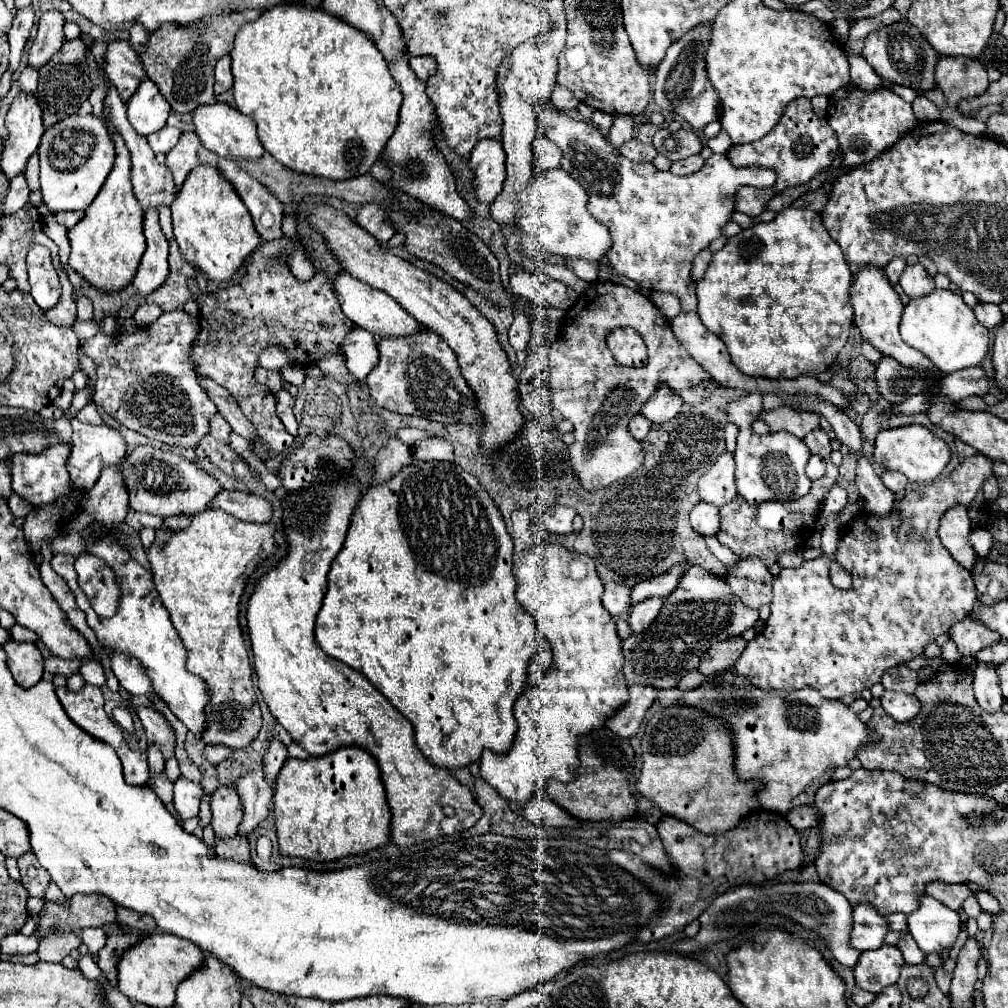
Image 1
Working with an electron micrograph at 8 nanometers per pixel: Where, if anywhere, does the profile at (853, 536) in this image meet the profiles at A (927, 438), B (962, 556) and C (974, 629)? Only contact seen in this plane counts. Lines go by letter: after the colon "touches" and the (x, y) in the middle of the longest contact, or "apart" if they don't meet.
A: touches (928, 483)
B: touches (940, 517)
C: touches (954, 623)

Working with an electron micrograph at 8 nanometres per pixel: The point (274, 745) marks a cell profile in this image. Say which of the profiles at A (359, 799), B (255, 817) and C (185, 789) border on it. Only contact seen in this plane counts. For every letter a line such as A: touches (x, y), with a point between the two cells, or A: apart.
A: touches (279, 770)
B: touches (264, 775)
C: apart

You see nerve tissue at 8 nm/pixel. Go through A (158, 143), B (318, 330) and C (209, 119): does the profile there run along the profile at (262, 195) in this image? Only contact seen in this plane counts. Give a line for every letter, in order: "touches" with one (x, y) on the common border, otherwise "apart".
A: apart
B: touches (272, 240)
C: touches (227, 157)

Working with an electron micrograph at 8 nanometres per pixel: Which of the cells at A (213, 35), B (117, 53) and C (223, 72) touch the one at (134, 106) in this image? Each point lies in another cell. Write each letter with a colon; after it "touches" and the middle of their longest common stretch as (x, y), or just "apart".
A: touches (160, 92)
B: touches (135, 90)
C: apart

